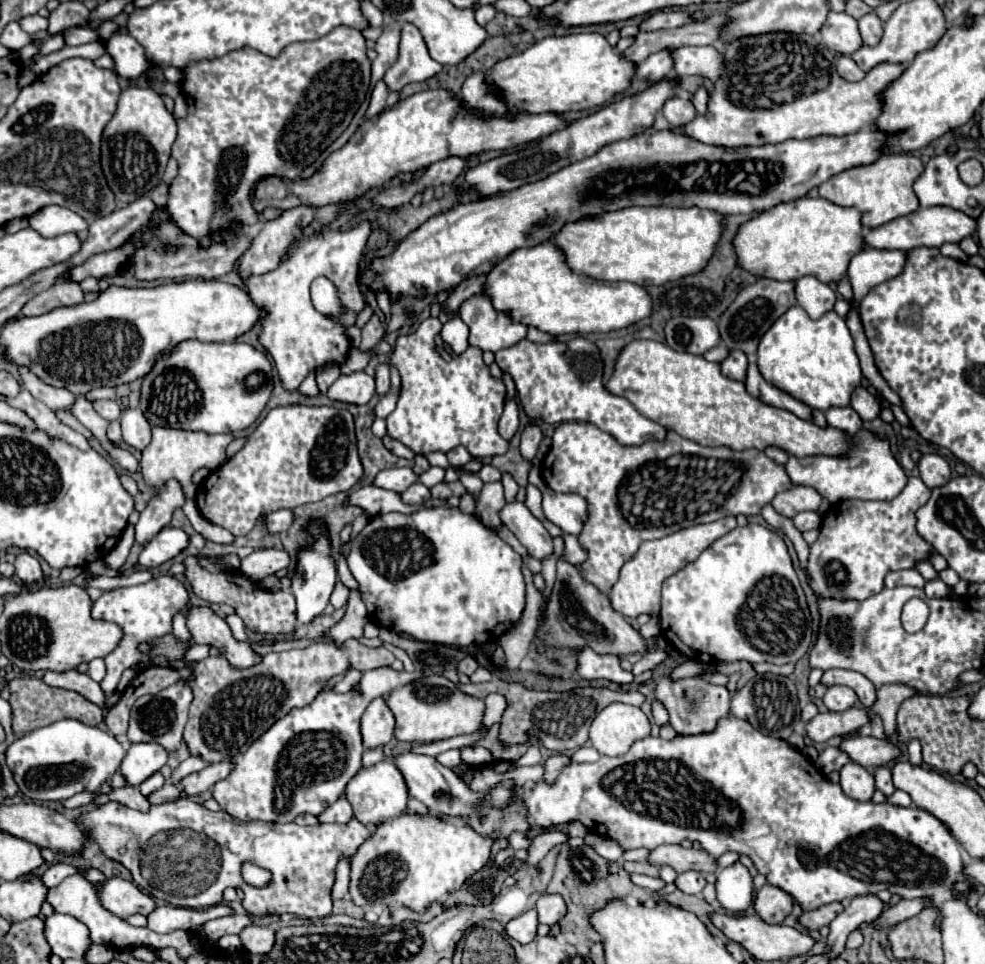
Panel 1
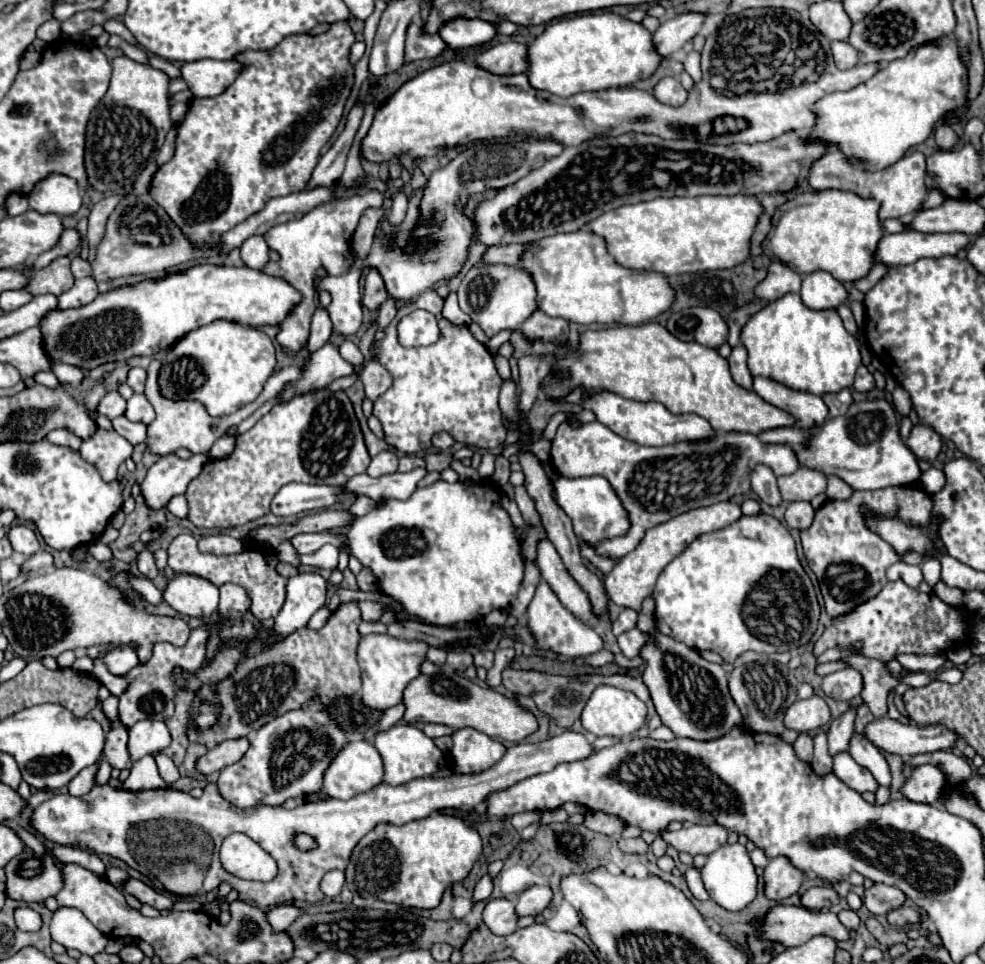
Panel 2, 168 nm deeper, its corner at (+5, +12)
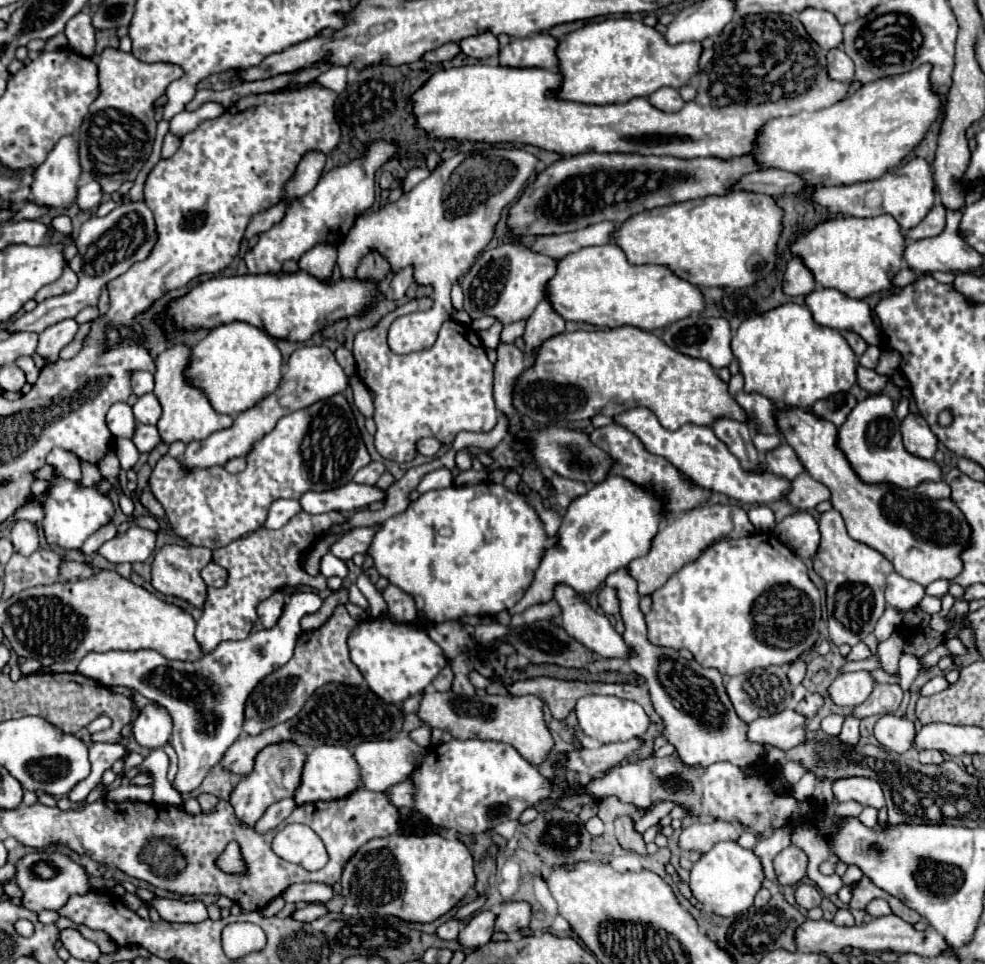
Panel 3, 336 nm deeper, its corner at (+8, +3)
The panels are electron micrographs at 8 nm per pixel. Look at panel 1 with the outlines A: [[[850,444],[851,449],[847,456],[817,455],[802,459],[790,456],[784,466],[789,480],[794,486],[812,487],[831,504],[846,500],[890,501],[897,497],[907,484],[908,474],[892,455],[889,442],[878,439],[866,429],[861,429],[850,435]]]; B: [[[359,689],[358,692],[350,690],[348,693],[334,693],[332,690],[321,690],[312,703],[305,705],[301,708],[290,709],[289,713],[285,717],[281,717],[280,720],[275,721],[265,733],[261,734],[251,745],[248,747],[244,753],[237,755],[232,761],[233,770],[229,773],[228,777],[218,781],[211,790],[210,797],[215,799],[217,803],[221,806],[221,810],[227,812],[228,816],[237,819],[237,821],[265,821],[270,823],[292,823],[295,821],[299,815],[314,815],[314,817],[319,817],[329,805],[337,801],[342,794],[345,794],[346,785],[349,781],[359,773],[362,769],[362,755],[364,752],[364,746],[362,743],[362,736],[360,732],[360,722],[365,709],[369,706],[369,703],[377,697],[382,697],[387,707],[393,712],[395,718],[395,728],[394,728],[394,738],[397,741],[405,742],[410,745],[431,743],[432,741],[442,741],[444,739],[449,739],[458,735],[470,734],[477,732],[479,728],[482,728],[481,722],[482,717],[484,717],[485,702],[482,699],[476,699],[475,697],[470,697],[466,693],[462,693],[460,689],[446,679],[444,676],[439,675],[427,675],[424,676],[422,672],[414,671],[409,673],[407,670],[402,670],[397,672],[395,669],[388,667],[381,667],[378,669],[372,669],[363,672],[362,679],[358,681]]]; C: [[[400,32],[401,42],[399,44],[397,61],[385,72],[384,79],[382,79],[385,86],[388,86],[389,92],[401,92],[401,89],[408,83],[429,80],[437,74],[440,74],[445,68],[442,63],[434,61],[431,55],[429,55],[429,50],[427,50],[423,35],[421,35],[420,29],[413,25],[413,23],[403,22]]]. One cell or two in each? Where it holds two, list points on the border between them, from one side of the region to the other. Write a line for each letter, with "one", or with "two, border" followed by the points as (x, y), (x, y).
A: one
B: two, border (422, 674), (411, 682), (397, 686), (381, 696)
C: one

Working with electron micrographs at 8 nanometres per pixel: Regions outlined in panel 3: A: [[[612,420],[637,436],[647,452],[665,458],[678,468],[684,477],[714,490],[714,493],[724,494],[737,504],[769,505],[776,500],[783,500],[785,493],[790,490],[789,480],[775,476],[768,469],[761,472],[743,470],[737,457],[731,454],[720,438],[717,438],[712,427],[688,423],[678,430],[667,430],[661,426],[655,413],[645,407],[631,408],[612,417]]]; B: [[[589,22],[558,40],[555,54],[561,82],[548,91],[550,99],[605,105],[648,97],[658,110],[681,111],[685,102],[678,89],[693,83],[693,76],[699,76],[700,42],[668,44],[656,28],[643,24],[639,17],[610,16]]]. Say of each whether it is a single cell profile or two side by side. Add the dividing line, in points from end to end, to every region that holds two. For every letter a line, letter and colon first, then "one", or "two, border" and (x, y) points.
A: one
B: two, border (677, 89), (670, 86), (659, 87), (648, 97)

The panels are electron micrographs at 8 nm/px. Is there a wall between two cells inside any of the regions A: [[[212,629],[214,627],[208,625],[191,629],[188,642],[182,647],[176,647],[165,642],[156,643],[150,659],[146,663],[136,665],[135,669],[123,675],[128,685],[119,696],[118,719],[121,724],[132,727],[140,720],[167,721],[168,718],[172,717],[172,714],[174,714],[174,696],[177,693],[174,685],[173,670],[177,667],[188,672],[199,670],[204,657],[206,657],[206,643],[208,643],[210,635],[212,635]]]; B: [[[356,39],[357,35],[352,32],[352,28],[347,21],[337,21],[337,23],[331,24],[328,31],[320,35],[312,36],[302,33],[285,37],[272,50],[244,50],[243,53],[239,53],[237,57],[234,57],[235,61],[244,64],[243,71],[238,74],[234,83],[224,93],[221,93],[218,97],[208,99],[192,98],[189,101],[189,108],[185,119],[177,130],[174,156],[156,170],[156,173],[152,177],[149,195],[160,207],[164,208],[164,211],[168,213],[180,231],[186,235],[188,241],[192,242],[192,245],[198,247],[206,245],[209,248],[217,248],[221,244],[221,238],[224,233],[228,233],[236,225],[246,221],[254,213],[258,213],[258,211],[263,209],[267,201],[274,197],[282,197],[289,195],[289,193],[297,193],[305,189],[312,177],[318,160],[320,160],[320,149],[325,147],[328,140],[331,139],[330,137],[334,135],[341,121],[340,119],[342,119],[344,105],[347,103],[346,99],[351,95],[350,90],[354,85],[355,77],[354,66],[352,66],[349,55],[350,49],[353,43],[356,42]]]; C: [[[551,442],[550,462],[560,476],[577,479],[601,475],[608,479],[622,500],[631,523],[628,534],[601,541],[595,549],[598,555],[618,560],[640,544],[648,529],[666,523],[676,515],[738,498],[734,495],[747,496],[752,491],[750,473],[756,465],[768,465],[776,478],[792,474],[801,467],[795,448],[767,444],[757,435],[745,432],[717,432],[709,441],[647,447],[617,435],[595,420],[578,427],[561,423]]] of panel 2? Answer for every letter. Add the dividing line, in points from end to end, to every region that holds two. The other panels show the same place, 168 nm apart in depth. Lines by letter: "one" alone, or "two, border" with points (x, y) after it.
A: one
B: one
C: one

